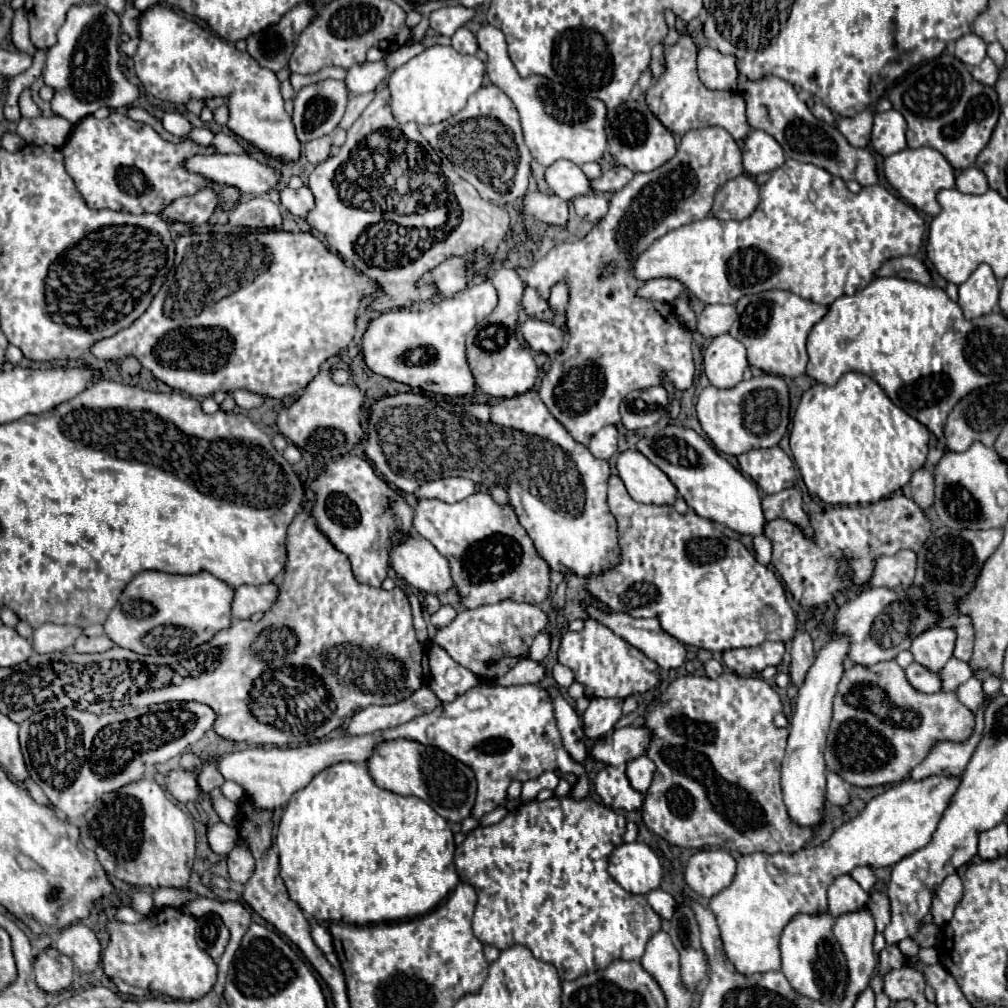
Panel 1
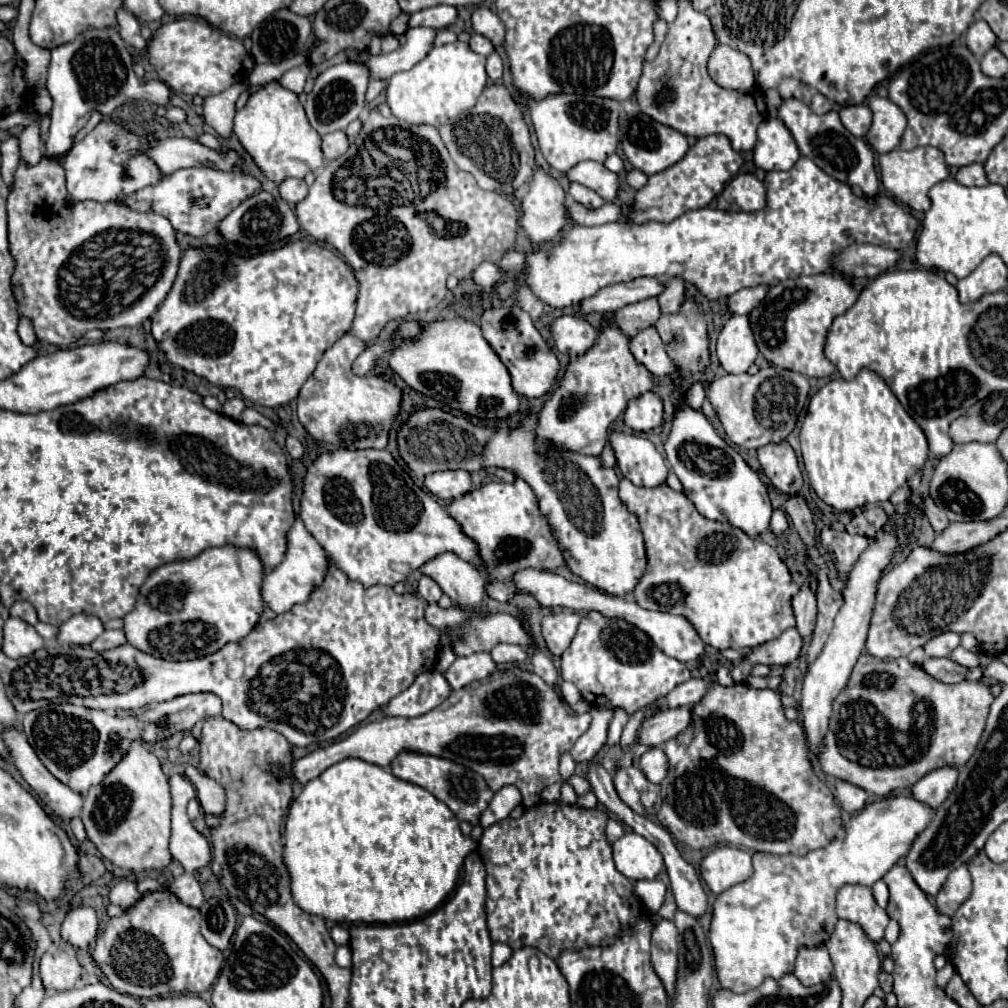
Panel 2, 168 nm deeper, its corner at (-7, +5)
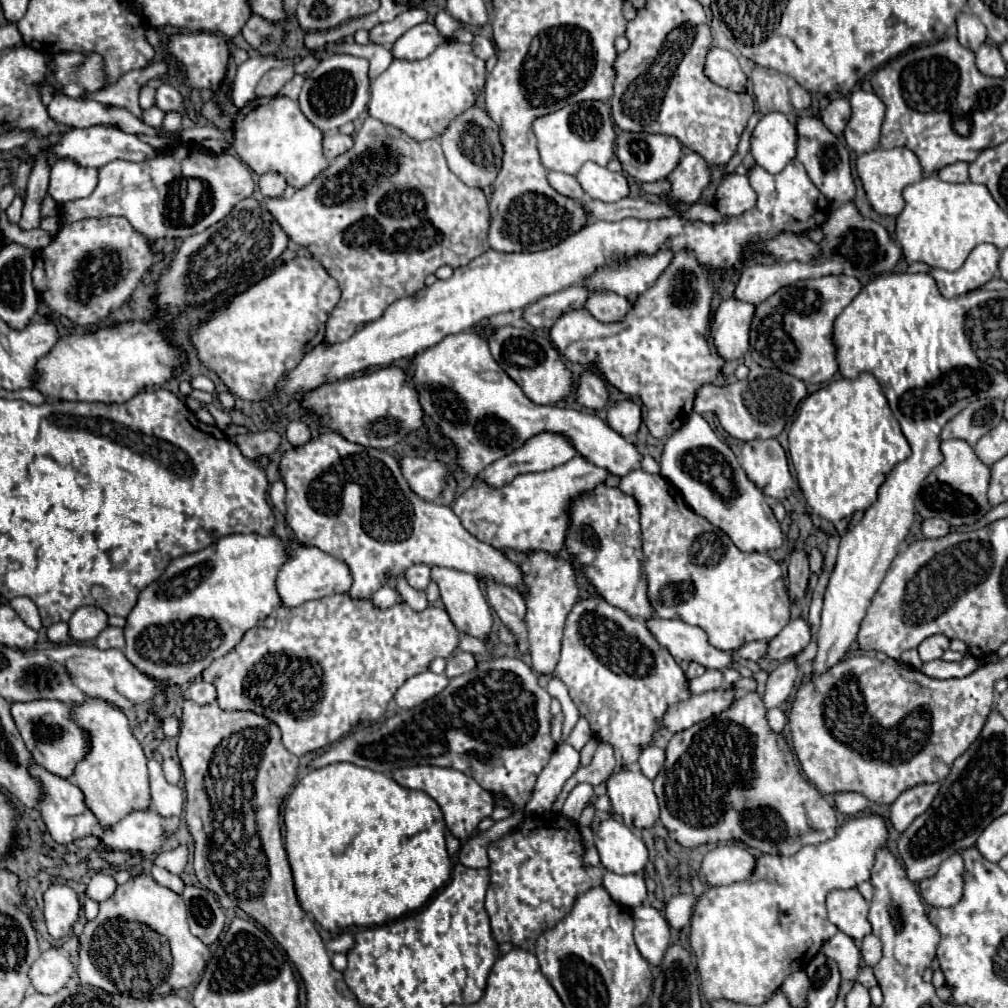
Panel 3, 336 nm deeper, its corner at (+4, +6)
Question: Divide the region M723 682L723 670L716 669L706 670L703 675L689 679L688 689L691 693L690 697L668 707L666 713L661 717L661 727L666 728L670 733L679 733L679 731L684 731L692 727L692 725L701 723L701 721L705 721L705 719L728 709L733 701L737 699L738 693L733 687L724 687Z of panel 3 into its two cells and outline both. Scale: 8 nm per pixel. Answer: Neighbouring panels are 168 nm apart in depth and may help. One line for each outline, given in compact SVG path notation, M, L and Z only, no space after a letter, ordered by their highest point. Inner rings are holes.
M709 669L703 675L688 680L688 689L691 695L698 695L708 691L717 691L723 688L723 670Z
M723 687L717 691L708 691L698 695L691 695L686 700L670 705L661 717L661 727L670 733L679 733L701 723L717 713L728 709L737 699L735 688Z

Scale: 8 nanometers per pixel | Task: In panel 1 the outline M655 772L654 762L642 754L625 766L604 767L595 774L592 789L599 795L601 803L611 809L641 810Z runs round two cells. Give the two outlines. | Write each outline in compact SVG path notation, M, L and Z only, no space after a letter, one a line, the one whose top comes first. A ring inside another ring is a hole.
M642 754L625 764L625 773L628 776L630 786L638 793L645 794L647 792L655 772L656 766L646 754Z
M608 765L595 774L592 789L599 795L602 804L619 811L641 810L645 794L630 786L625 766Z

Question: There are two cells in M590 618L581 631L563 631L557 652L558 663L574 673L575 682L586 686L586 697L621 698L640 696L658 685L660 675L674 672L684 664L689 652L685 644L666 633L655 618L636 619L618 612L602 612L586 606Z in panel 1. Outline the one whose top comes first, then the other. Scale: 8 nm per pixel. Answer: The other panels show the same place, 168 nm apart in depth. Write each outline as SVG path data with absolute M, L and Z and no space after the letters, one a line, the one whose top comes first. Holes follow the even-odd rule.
M586 606L591 619L596 619L599 623L603 623L603 626L608 627L610 630L614 631L615 635L622 637L625 641L640 649L648 659L654 661L658 665L662 673L666 674L666 671L674 672L682 664L684 664L688 657L689 652L685 649L685 644L678 639L666 633L664 629L660 626L660 622L655 618L644 618L636 619L626 615L626 613L618 612L602 612L601 609L596 609L591 606Z
M588 618L581 631L563 631L560 647L557 652L558 663L568 667L574 673L575 682L586 686L586 697L621 698L630 695L640 696L658 685L662 670L633 645L615 635L614 631L603 626L596 619Z

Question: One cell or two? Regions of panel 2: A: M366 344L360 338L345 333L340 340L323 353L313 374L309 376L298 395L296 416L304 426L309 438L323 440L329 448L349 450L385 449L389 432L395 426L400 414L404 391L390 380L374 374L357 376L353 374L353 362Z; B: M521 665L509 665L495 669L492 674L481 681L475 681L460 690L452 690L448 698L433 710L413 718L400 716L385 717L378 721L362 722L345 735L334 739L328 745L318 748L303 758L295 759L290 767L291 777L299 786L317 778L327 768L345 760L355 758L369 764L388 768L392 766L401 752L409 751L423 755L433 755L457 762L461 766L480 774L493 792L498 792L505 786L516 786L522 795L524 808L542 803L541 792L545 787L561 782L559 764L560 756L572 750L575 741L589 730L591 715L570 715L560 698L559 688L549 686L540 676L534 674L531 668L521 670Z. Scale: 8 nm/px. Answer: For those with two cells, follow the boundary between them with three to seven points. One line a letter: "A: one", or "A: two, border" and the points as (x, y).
A: one
B: one

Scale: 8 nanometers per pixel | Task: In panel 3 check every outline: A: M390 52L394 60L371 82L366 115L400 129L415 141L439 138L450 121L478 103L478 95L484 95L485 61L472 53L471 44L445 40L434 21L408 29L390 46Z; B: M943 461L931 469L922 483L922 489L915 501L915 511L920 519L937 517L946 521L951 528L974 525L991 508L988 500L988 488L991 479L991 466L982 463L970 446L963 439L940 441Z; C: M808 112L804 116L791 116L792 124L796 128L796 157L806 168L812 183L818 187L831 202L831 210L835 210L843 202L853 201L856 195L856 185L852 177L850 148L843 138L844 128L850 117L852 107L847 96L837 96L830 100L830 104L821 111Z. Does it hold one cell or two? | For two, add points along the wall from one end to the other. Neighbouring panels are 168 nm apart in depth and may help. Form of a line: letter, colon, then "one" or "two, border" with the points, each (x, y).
A: two, border (445, 40), (423, 58), (415, 60), (394, 59)
B: one
C: two, border (818, 112), (823, 124), (831, 132), (842, 136)

